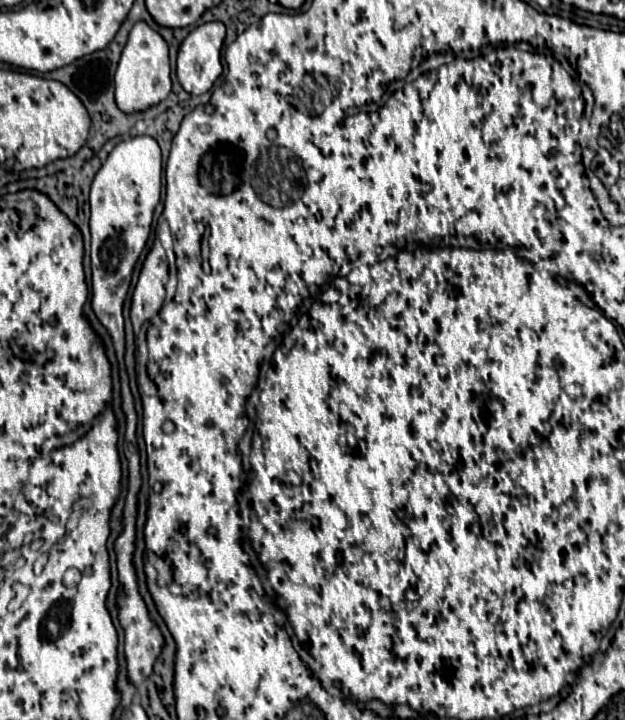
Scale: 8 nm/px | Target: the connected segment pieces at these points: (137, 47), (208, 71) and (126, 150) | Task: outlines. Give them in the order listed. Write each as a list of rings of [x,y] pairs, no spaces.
[[[139,21],[131,33],[129,41],[121,53],[121,61],[115,73],[115,101],[123,113],[139,113],[145,111],[159,101],[163,101],[171,93],[171,77],[169,77],[169,49],[165,39],[153,31],[147,23]]]
[[[211,21],[205,25],[195,27],[187,39],[181,43],[179,53],[177,53],[177,79],[181,83],[181,87],[191,93],[191,95],[201,95],[207,93],[215,79],[221,75],[223,67],[221,67],[221,45],[225,39],[225,25],[219,21]]]
[[[141,135],[121,141],[107,157],[91,185],[91,309],[99,323],[111,335],[115,355],[119,361],[121,377],[121,407],[126,417],[125,443],[137,445],[135,430],[138,416],[134,399],[129,391],[127,373],[123,367],[125,353],[125,327],[123,327],[123,301],[131,285],[131,273],[137,257],[141,255],[145,241],[151,233],[153,209],[161,195],[161,149],[155,139]]]

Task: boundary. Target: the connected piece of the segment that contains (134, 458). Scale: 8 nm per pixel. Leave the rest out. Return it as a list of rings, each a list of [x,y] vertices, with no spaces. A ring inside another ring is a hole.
[[[125,447],[125,457],[129,459],[129,487],[127,487],[127,497],[125,497],[125,509],[123,509],[123,531],[121,535],[115,539],[113,549],[117,555],[117,573],[119,573],[119,583],[121,583],[121,591],[117,593],[117,617],[119,623],[125,631],[125,659],[127,659],[127,677],[131,683],[141,683],[143,679],[147,679],[153,671],[153,663],[157,659],[157,655],[163,649],[163,635],[159,631],[159,627],[149,619],[145,603],[137,591],[137,577],[135,577],[135,569],[131,563],[133,557],[133,549],[135,549],[135,519],[137,519],[137,493],[141,489],[141,473],[139,473],[139,453],[137,447]]]

